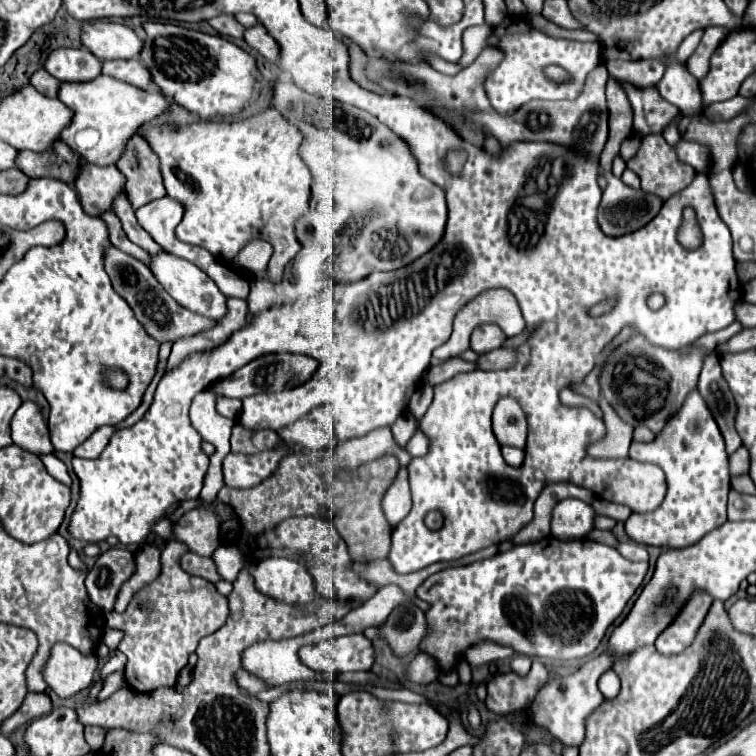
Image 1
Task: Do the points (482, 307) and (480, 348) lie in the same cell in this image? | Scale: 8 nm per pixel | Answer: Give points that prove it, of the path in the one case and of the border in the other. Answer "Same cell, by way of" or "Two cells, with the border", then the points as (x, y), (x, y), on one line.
Two cells, with the border (471, 348), (471, 334), (475, 331), (475, 328), (478, 328), (479, 326), (485, 324), (499, 326), (499, 328), (501, 328), (506, 337)

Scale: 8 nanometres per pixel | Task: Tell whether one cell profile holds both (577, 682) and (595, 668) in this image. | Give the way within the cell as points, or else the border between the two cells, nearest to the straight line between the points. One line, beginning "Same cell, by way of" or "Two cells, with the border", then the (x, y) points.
Same cell, by way of (584, 674)

